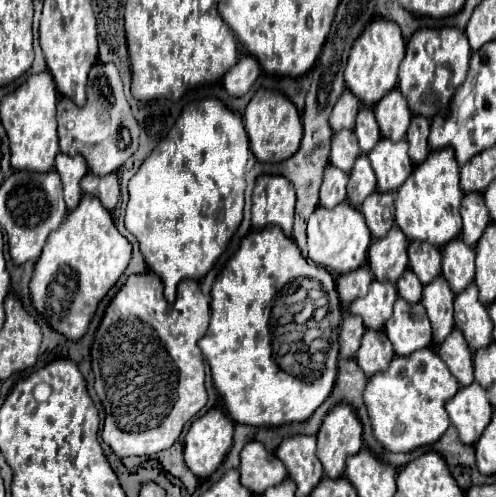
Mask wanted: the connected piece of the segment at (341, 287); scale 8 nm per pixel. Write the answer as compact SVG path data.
M366 264L360 266L354 272L342 274L336 280L336 288L338 288L338 296L340 296L342 306L348 306L352 300L364 296L368 292L370 282L372 282L372 272L370 272L370 268Z

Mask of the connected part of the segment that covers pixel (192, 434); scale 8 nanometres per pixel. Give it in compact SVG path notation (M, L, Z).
M220 408L194 420L184 440L184 460L192 474L204 480L216 472L232 446L232 434L234 422Z

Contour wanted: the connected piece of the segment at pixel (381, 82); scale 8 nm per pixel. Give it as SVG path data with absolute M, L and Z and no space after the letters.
M376 18L364 32L356 38L356 44L352 46L348 66L346 66L346 88L354 92L364 106L376 106L378 100L384 98L392 88L396 88L398 82L398 66L404 58L406 52L406 42L400 34L400 28L392 20L382 20Z

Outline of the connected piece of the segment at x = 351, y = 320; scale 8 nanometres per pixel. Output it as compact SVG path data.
M344 314L344 322L340 328L340 358L354 358L360 348L362 336L366 328L358 316Z

